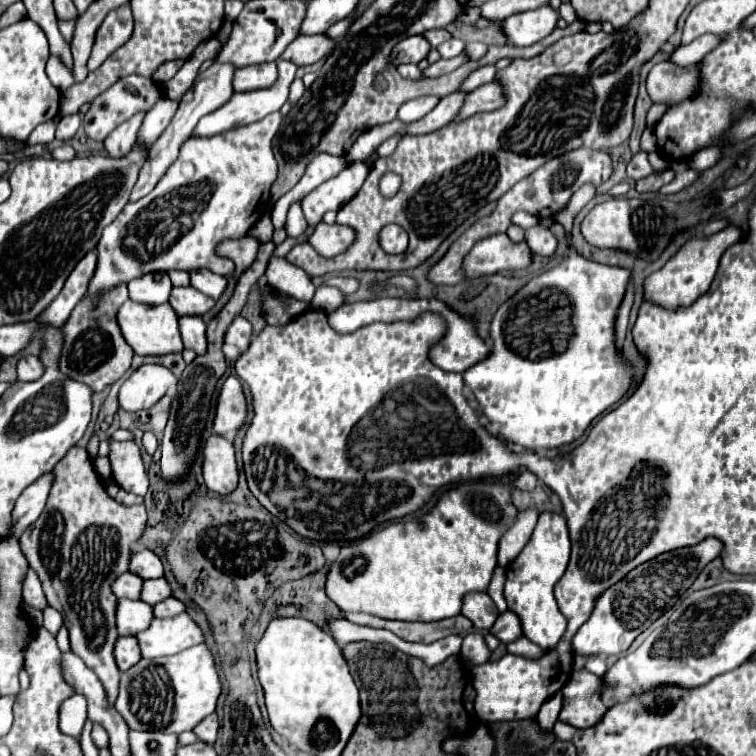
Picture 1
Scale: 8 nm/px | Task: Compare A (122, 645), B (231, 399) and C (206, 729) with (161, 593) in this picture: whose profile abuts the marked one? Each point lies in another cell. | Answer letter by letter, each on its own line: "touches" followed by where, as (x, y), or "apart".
A: apart
B: apart
C: apart

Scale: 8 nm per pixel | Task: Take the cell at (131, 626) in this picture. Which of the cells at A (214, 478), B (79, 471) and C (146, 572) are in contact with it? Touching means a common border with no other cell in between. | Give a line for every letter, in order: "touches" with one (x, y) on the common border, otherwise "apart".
A: apart
B: touches (115, 617)
C: apart

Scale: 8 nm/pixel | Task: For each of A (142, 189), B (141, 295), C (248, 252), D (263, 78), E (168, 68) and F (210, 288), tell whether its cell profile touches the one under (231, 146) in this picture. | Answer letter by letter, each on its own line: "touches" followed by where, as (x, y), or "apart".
A: touches (163, 173)
B: touches (147, 273)
C: touches (227, 256)
D: apart
E: apart
F: touches (209, 270)

